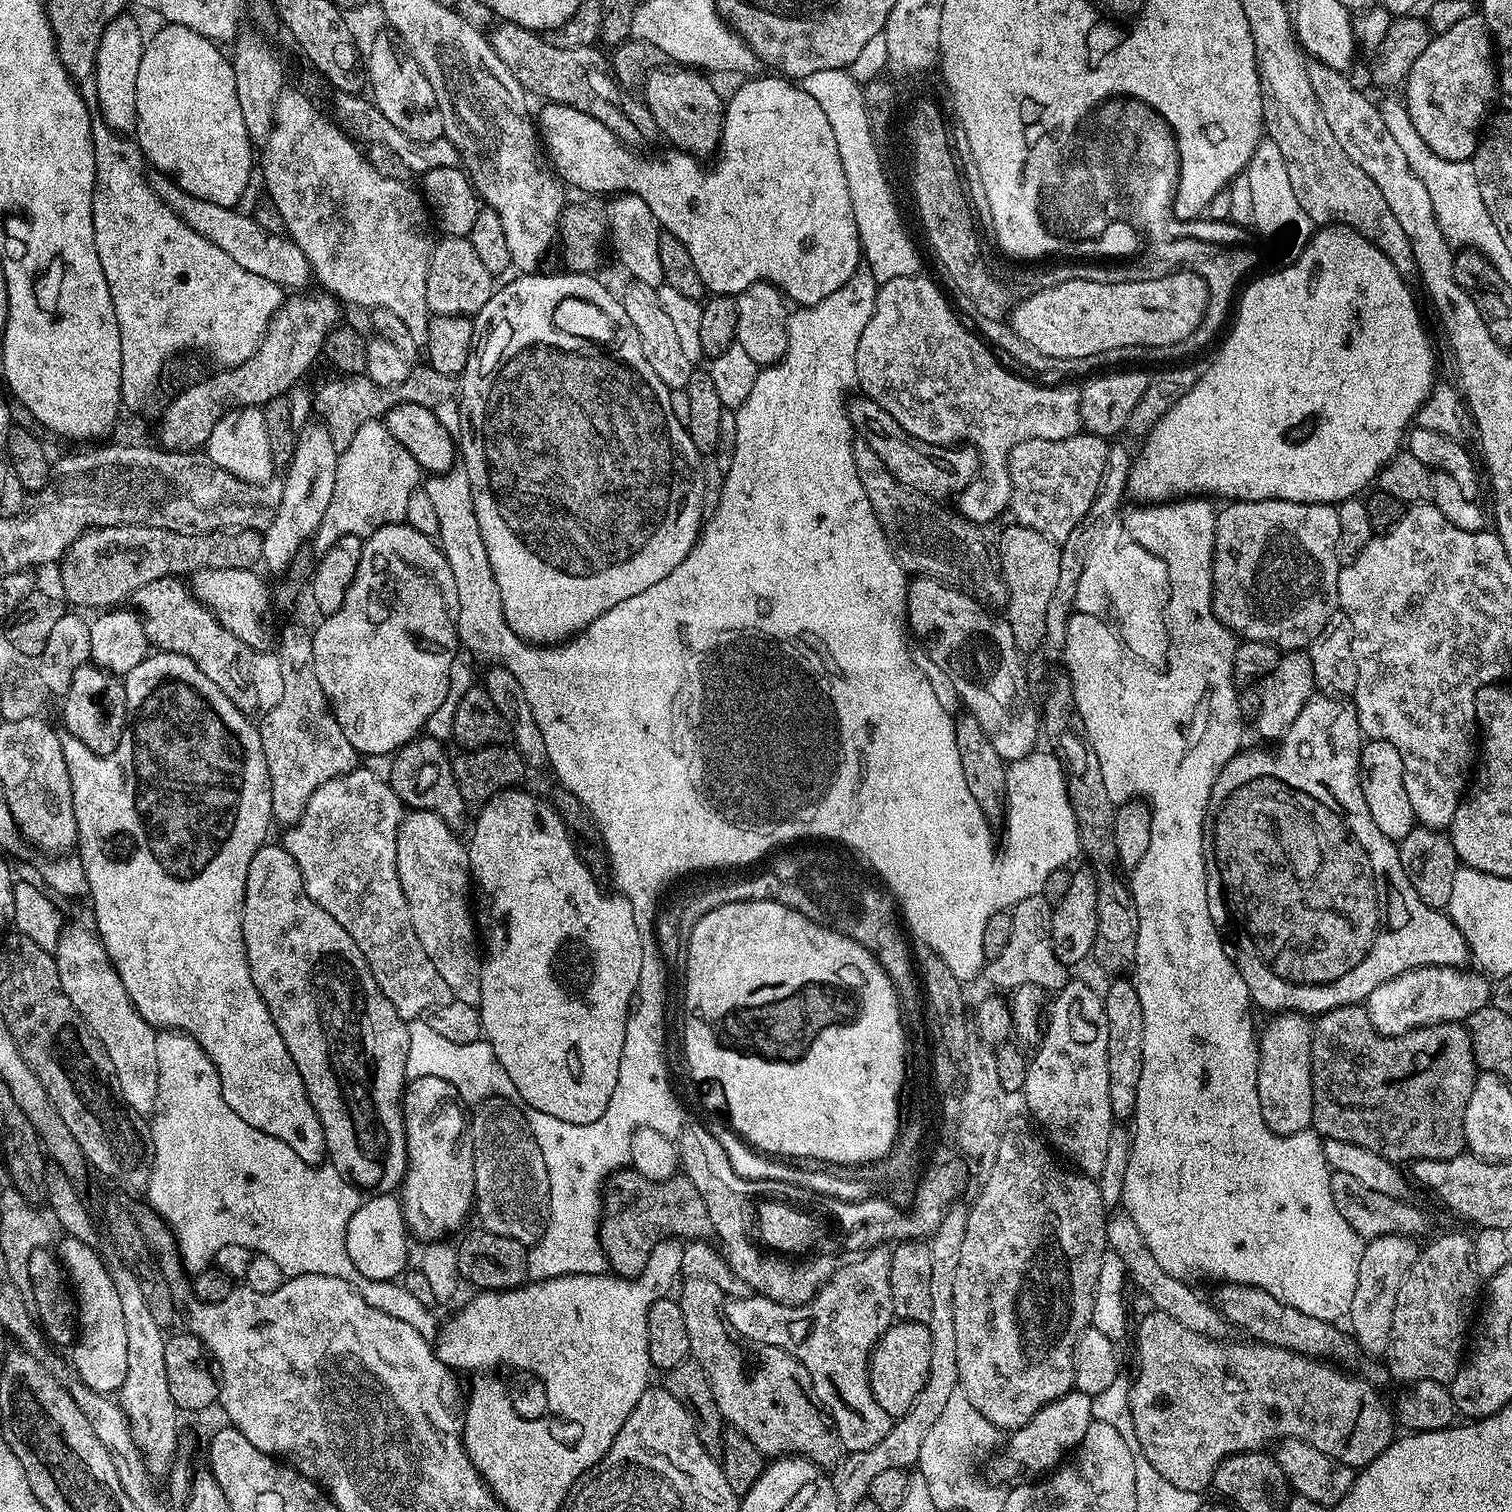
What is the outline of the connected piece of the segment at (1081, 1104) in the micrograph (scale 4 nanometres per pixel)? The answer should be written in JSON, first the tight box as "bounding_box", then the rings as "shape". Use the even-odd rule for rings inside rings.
{"bounding_box":[1022,980,1114,1178],"shape":[[[1075,980],[1059,989],[1051,1001],[1050,1011],[1046,1016],[1046,1031],[1035,1049],[1036,1057],[1033,1055],[1028,1065],[1022,1099],[1028,1103],[1028,1108],[1032,1111],[1031,1119],[1044,1127],[1043,1135],[1050,1144],[1052,1139],[1051,1147],[1057,1153],[1060,1151],[1072,1163],[1069,1165],[1075,1171],[1099,1178],[1102,1166],[1106,1166],[1106,1150],[1110,1146],[1110,1134],[1114,1123],[1110,1110],[1110,1078],[1106,1078],[1106,1010],[1099,991],[1095,992],[1090,985]]]}

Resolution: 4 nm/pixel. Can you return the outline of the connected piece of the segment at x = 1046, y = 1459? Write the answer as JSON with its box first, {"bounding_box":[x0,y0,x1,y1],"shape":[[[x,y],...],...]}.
{"bounding_box":[997,1391,1092,1482],"shape":[[[1070,1391],[1062,1398],[1050,1402],[1026,1426],[1015,1429],[1007,1437],[1008,1453],[1004,1461],[997,1466],[1000,1476],[1013,1476],[1013,1481],[1020,1482],[1025,1478],[1040,1478],[1051,1473],[1082,1442],[1086,1430],[1092,1425],[1092,1397],[1078,1391]]]}

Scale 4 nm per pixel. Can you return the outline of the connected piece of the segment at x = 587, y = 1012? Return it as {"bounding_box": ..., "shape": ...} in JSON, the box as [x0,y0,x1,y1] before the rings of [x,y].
{"bounding_box":[467,787,642,1124],"shape":[[[519,787],[508,789],[507,792],[500,792],[497,796],[491,796],[487,802],[479,809],[480,812],[476,816],[476,825],[472,828],[472,841],[467,841],[468,849],[468,867],[470,869],[471,879],[492,899],[492,905],[489,906],[488,912],[488,941],[482,944],[482,963],[480,966],[480,977],[482,978],[482,998],[479,1002],[480,1010],[480,1027],[482,1029],[483,1039],[492,1047],[496,1060],[500,1063],[500,1069],[508,1076],[508,1083],[511,1084],[513,1093],[527,1107],[534,1110],[542,1110],[542,1114],[554,1114],[554,1118],[562,1118],[562,1122],[570,1122],[571,1124],[589,1124],[590,1122],[598,1122],[598,1118],[602,1118],[602,1114],[606,1114],[606,1106],[610,1106],[610,1097],[614,1094],[614,1086],[618,1086],[618,1066],[622,1062],[622,1042],[626,1042],[626,1022],[630,1015],[629,1008],[633,1003],[636,995],[636,987],[638,986],[638,970],[642,968],[642,938],[638,926],[634,926],[634,910],[630,910],[630,902],[625,896],[613,894],[611,891],[603,892],[597,877],[592,873],[587,864],[580,859],[573,837],[566,830],[566,826],[562,822],[562,818],[556,813],[555,808],[547,799],[539,800],[532,792],[520,792]]]}

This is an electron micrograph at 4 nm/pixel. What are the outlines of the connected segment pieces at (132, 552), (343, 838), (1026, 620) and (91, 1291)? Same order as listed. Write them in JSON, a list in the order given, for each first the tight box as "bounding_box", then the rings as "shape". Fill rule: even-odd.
[{"bounding_box":[59,524,263,610],"shape":[[[141,524],[90,528],[59,561],[63,599],[69,605],[77,604],[72,605],[77,609],[107,610],[126,601],[127,596],[129,599],[142,586],[167,576],[184,578],[199,568],[252,568],[261,563],[263,541],[263,535],[254,528],[219,534],[189,534]]]},{"bounding_box":[282,766,449,1022],"shape":[[[357,766],[351,772],[318,786],[306,802],[306,810],[298,822],[287,829],[282,839],[283,848],[294,858],[302,876],[302,883],[309,898],[330,914],[354,938],[358,950],[374,974],[374,982],[390,998],[394,1010],[405,1022],[423,1017],[437,1004],[449,999],[446,982],[434,970],[414,926],[410,922],[408,903],[402,894],[402,886],[396,869],[396,834],[404,820],[406,805],[394,794],[394,790],[382,778],[374,778],[370,770]]]},{"bounding_box":[994,522,1062,654],"shape":[[[1015,522],[1000,532],[1000,541],[995,541],[994,551],[1000,558],[1000,569],[1008,587],[1006,619],[1014,634],[1014,642],[1021,653],[1028,654],[1041,647],[1046,638],[1046,610],[1056,585],[1061,582],[1059,566],[1062,563],[1061,545],[1055,540],[1038,534]]]},{"bounding_box":[58,1236,126,1393],"shape":[[[64,1236],[61,1241],[58,1259],[70,1281],[78,1313],[78,1335],[70,1348],[71,1367],[90,1390],[119,1393],[122,1382],[126,1382],[126,1322],[122,1315],[122,1298],[118,1298],[118,1290],[114,1290],[108,1264],[100,1261],[93,1245],[78,1242],[73,1236]]]}]

